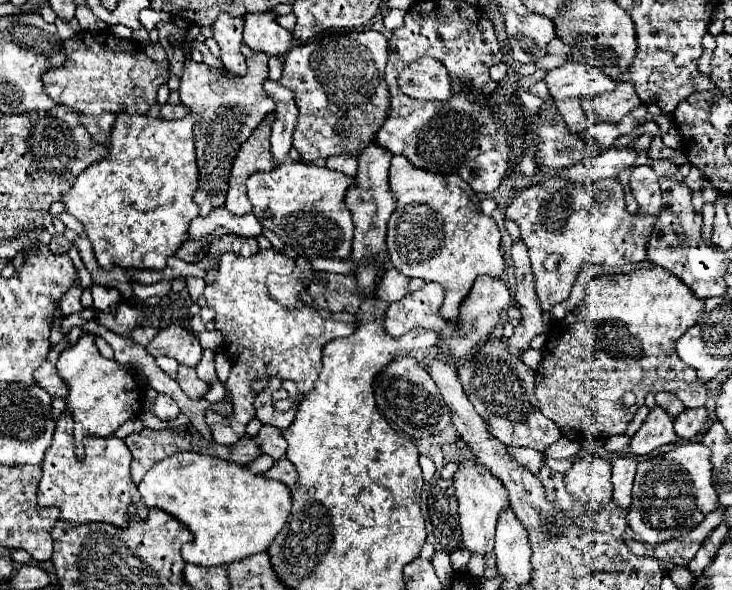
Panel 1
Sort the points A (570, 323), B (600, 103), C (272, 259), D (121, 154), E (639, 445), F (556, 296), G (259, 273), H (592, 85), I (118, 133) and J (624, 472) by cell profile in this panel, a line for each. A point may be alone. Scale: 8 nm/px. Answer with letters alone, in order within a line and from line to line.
A
B
C G
D I
E
F
H
J

